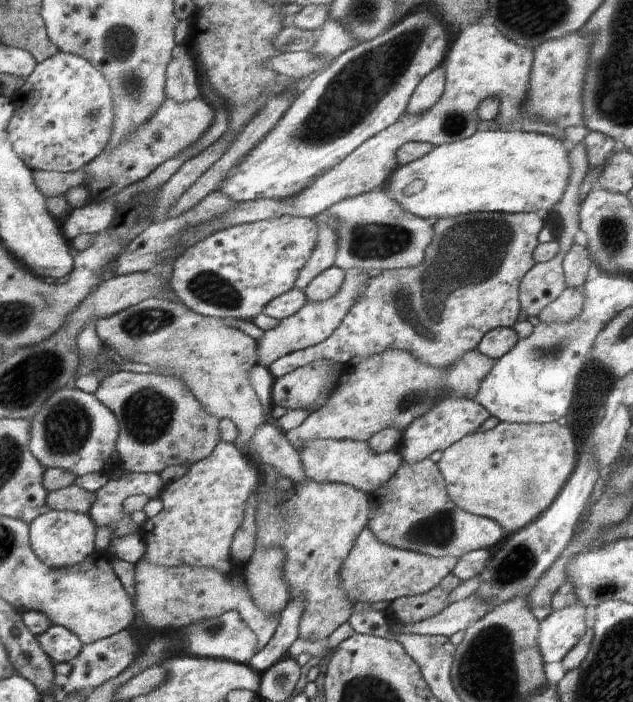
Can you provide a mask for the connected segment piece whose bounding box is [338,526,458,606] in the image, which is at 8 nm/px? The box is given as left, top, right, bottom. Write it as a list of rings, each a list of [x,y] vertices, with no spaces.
[[[366,526],[364,530],[358,534],[352,550],[348,552],[348,556],[346,556],[346,559],[342,562],[342,568],[340,568],[340,572],[338,572],[338,574],[340,574],[340,588],[342,588],[342,590],[348,594],[348,598],[352,598],[352,600],[374,602],[376,605],[384,606],[398,598],[417,596],[418,594],[424,594],[424,592],[432,590],[434,586],[440,584],[440,580],[442,580],[444,576],[452,573],[457,563],[458,558],[454,558],[454,556],[435,558],[428,554],[388,546],[388,544],[384,544],[384,540],[380,542],[380,540],[372,534],[372,528]]]

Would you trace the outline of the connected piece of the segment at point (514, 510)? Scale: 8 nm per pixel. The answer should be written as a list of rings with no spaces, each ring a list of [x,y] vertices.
[[[500,422],[492,430],[464,436],[442,452],[437,463],[444,478],[448,497],[465,512],[496,520],[505,535],[522,530],[545,512],[559,496],[560,490],[572,476],[578,457],[572,431],[557,422],[549,424],[518,424]]]

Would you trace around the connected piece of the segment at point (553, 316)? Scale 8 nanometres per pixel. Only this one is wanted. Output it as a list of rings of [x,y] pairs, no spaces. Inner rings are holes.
[[[566,288],[554,302],[550,302],[548,306],[544,306],[538,312],[538,319],[544,324],[552,324],[552,322],[568,322],[572,318],[576,318],[582,312],[582,304],[584,304],[584,292],[581,288]]]

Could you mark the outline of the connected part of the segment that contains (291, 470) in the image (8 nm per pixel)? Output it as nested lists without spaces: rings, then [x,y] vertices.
[[[264,422],[260,430],[252,436],[250,446],[258,452],[260,463],[270,466],[278,476],[290,478],[293,484],[306,478],[300,454],[286,440],[285,434],[276,430],[272,424]]]

